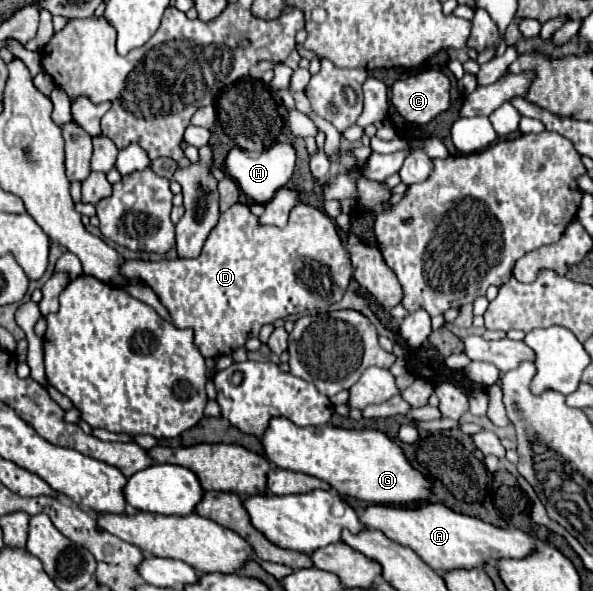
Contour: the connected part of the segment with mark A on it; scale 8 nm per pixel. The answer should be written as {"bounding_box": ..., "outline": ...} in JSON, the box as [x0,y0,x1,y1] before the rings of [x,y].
{"bounding_box":[361,504,537,574],"outline":[[[377,504],[369,506],[363,512],[361,522],[365,522],[367,528],[381,530],[389,540],[411,548],[425,564],[429,564],[439,574],[461,568],[483,568],[489,560],[497,562],[503,558],[525,558],[537,550],[535,538],[523,530],[497,528],[479,518],[457,514],[443,504],[421,504],[417,508]]]}

